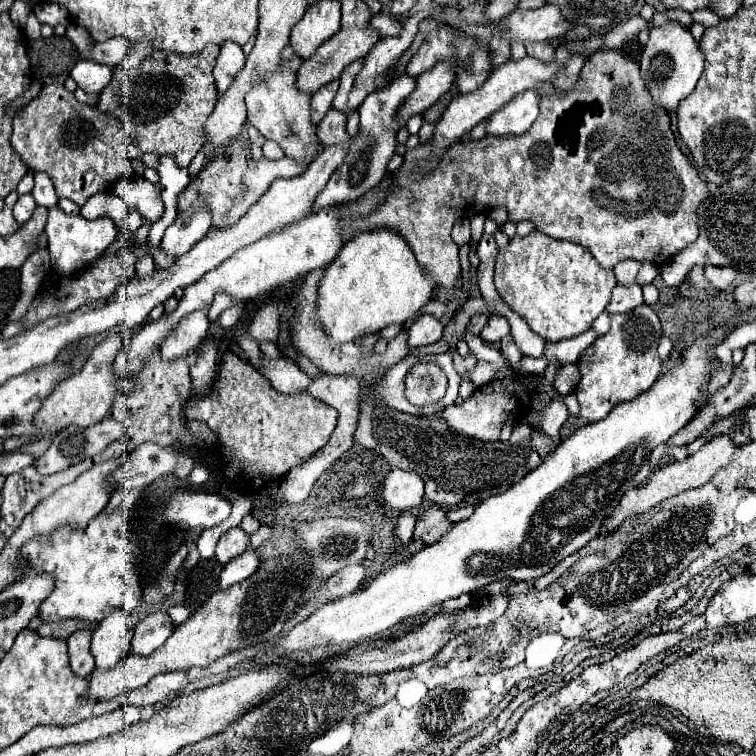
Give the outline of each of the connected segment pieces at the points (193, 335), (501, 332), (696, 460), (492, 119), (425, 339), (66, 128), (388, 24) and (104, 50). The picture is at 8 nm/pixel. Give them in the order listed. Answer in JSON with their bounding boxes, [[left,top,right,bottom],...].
[[161,307,209,359],[481,315,509,343],[601,437,739,533],[485,91,539,137],[409,315,443,347],[11,85,135,207],[371,13,401,37],[93,37,133,67]]

